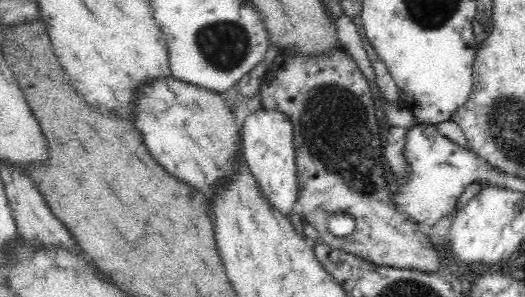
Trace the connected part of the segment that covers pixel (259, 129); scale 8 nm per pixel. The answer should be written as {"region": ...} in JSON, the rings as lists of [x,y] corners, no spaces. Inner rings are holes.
{"region":[[[260,108],[251,115],[243,114],[241,126],[245,162],[256,178],[260,190],[283,216],[291,216],[291,212],[298,209],[298,182],[293,125],[289,117],[278,110]]]}

